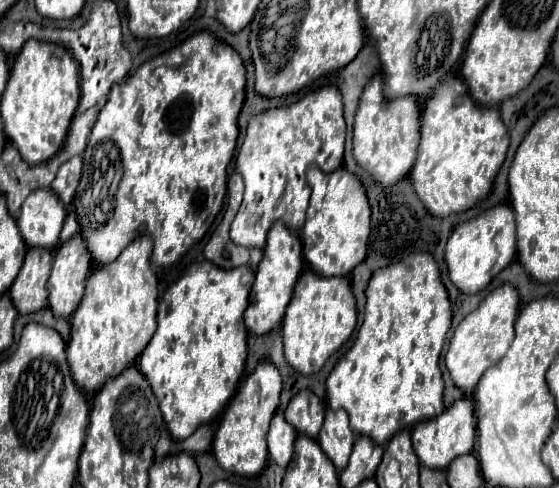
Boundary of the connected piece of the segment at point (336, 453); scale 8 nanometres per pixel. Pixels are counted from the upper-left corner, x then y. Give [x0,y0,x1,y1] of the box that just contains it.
[320,410,354,472]

